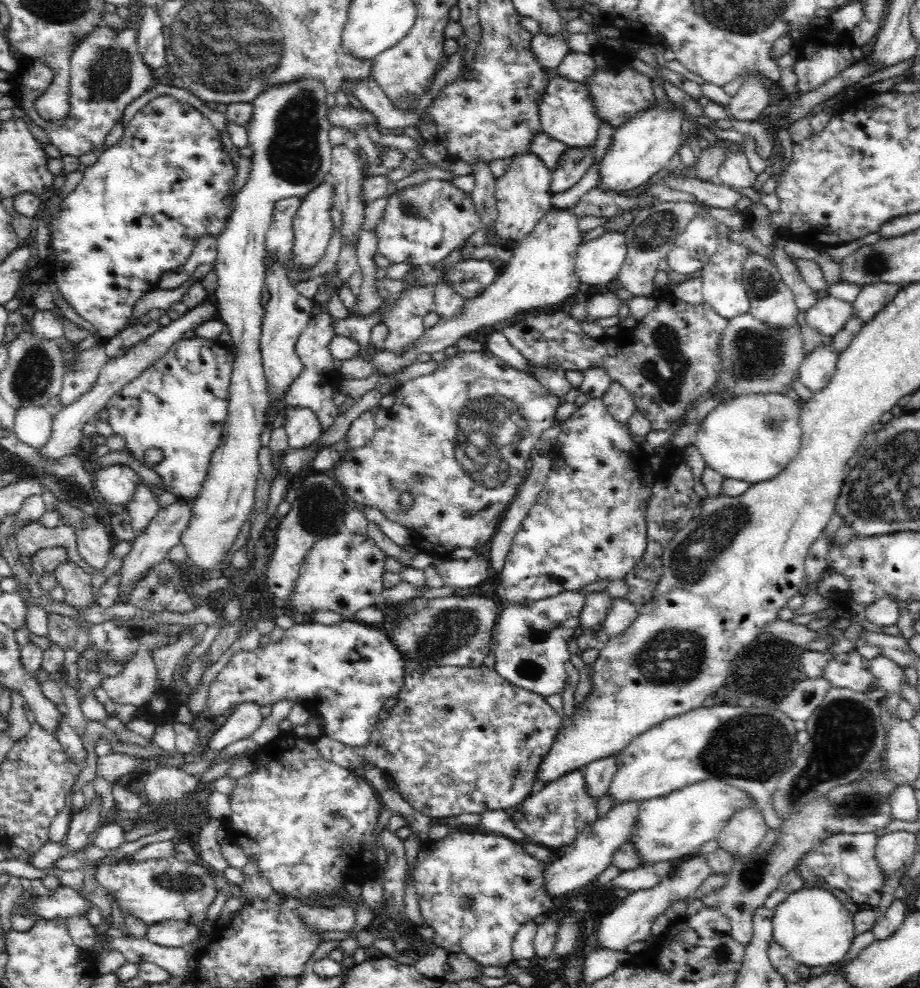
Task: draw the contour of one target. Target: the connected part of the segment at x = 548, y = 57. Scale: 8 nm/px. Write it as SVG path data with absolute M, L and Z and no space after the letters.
M564 28L563 33L556 36L548 36L542 33L532 34L530 38L530 51L540 67L548 70L556 70L562 59L569 53L567 44L569 33Z

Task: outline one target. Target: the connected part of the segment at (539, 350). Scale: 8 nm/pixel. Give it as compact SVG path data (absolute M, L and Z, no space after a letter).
M670 291L654 298L656 305L630 332L630 341L624 342L625 350L616 353L614 348L606 348L602 340L592 340L582 332L579 322L569 313L562 310L538 310L527 313L522 320L506 326L502 332L514 349L529 362L529 365L564 371L575 370L582 373L588 368L602 366L607 370L610 379L616 380L631 393L635 409L650 421L651 430L666 430L670 422L684 414L690 402L706 393L714 384L721 352L719 341L722 332L729 326L728 320L721 318L706 302L688 304L678 300Z

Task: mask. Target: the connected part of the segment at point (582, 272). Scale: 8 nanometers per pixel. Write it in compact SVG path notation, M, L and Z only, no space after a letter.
M604 231L601 236L586 240L577 248L575 271L579 282L590 288L608 285L618 276L626 257L625 233Z

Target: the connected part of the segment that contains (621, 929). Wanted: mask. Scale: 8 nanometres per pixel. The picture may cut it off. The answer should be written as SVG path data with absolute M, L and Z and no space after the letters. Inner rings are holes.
M697 854L690 857L690 859L689 856L684 858L684 861L679 863L667 877L668 882L662 880L649 890L630 892L621 903L601 919L598 928L600 946L602 946L602 949L625 951L627 946L633 942L646 942L646 938L651 936L650 927L656 920L656 917L664 914L674 901L686 901L692 897L696 890L712 874L705 856Z

